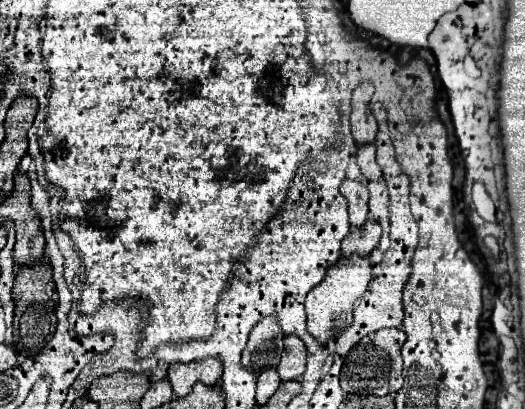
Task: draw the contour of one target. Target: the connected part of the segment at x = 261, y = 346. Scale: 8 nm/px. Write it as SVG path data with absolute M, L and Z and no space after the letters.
M276 316L262 318L250 332L248 344L242 352L242 364L252 372L260 374L264 368L274 368L280 362L280 354L284 350L284 334Z

